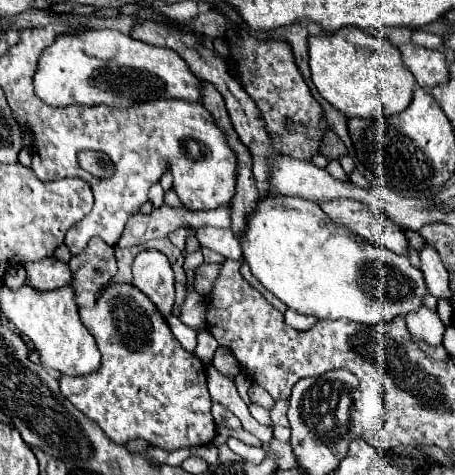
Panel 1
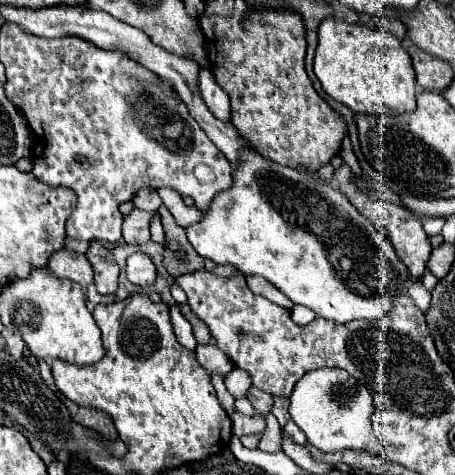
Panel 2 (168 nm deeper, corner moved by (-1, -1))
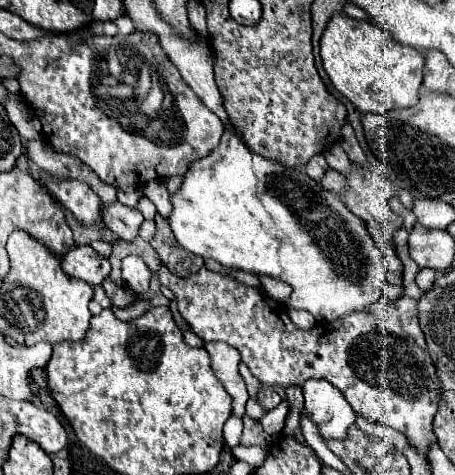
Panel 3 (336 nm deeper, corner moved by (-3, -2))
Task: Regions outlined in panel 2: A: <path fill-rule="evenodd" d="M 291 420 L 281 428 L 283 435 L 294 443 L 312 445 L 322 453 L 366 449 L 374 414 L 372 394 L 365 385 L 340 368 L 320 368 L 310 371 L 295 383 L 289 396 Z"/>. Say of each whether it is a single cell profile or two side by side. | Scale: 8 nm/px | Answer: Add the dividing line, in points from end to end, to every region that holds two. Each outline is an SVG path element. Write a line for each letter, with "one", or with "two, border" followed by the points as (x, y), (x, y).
A: two, border (291, 418), (303, 432), (308, 444)

